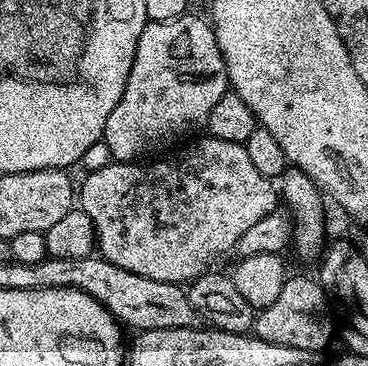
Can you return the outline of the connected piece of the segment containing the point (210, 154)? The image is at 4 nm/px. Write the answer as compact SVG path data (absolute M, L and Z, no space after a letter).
M210 134L195 139L187 142L192 144L184 143L180 152L172 151L168 160L112 162L82 177L83 185L80 183L77 188L77 204L93 222L97 252L104 260L157 282L183 286L208 271L222 252L230 253L249 226L276 211L276 185L274 188L269 177L253 166L244 145L225 142Z

